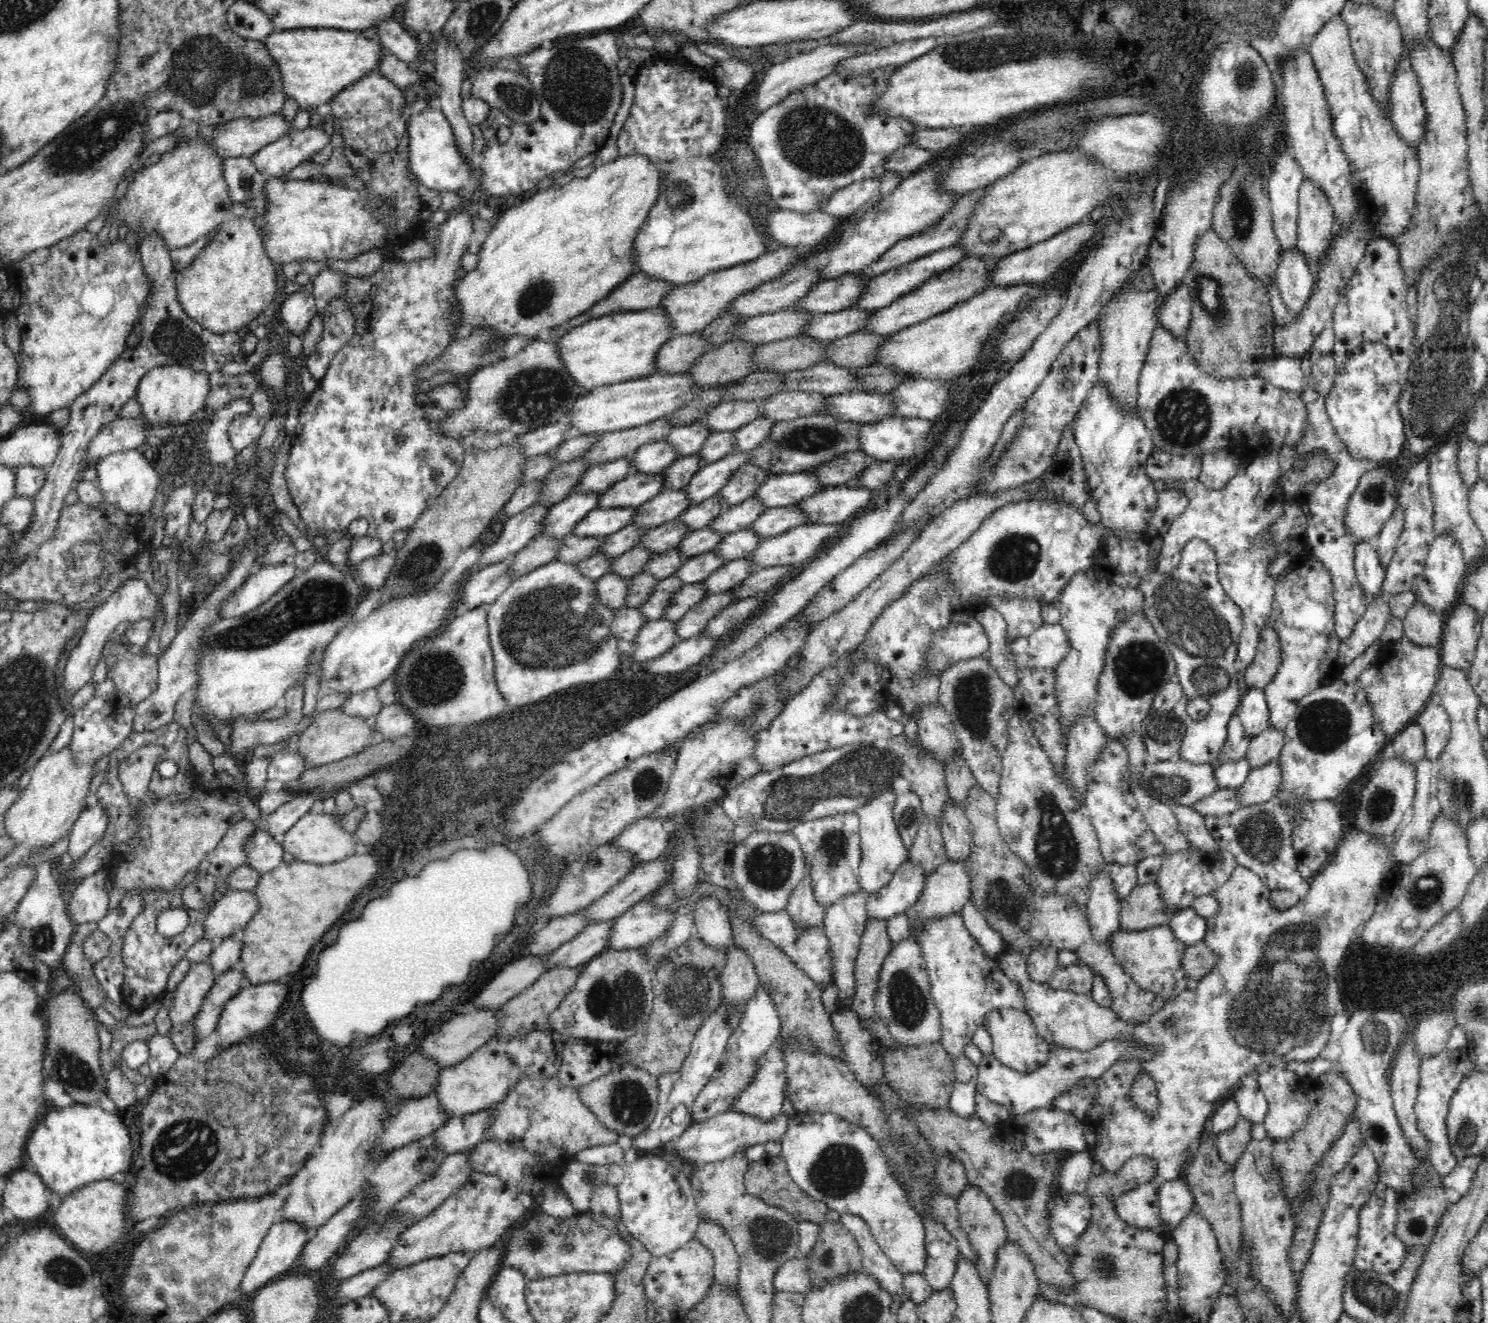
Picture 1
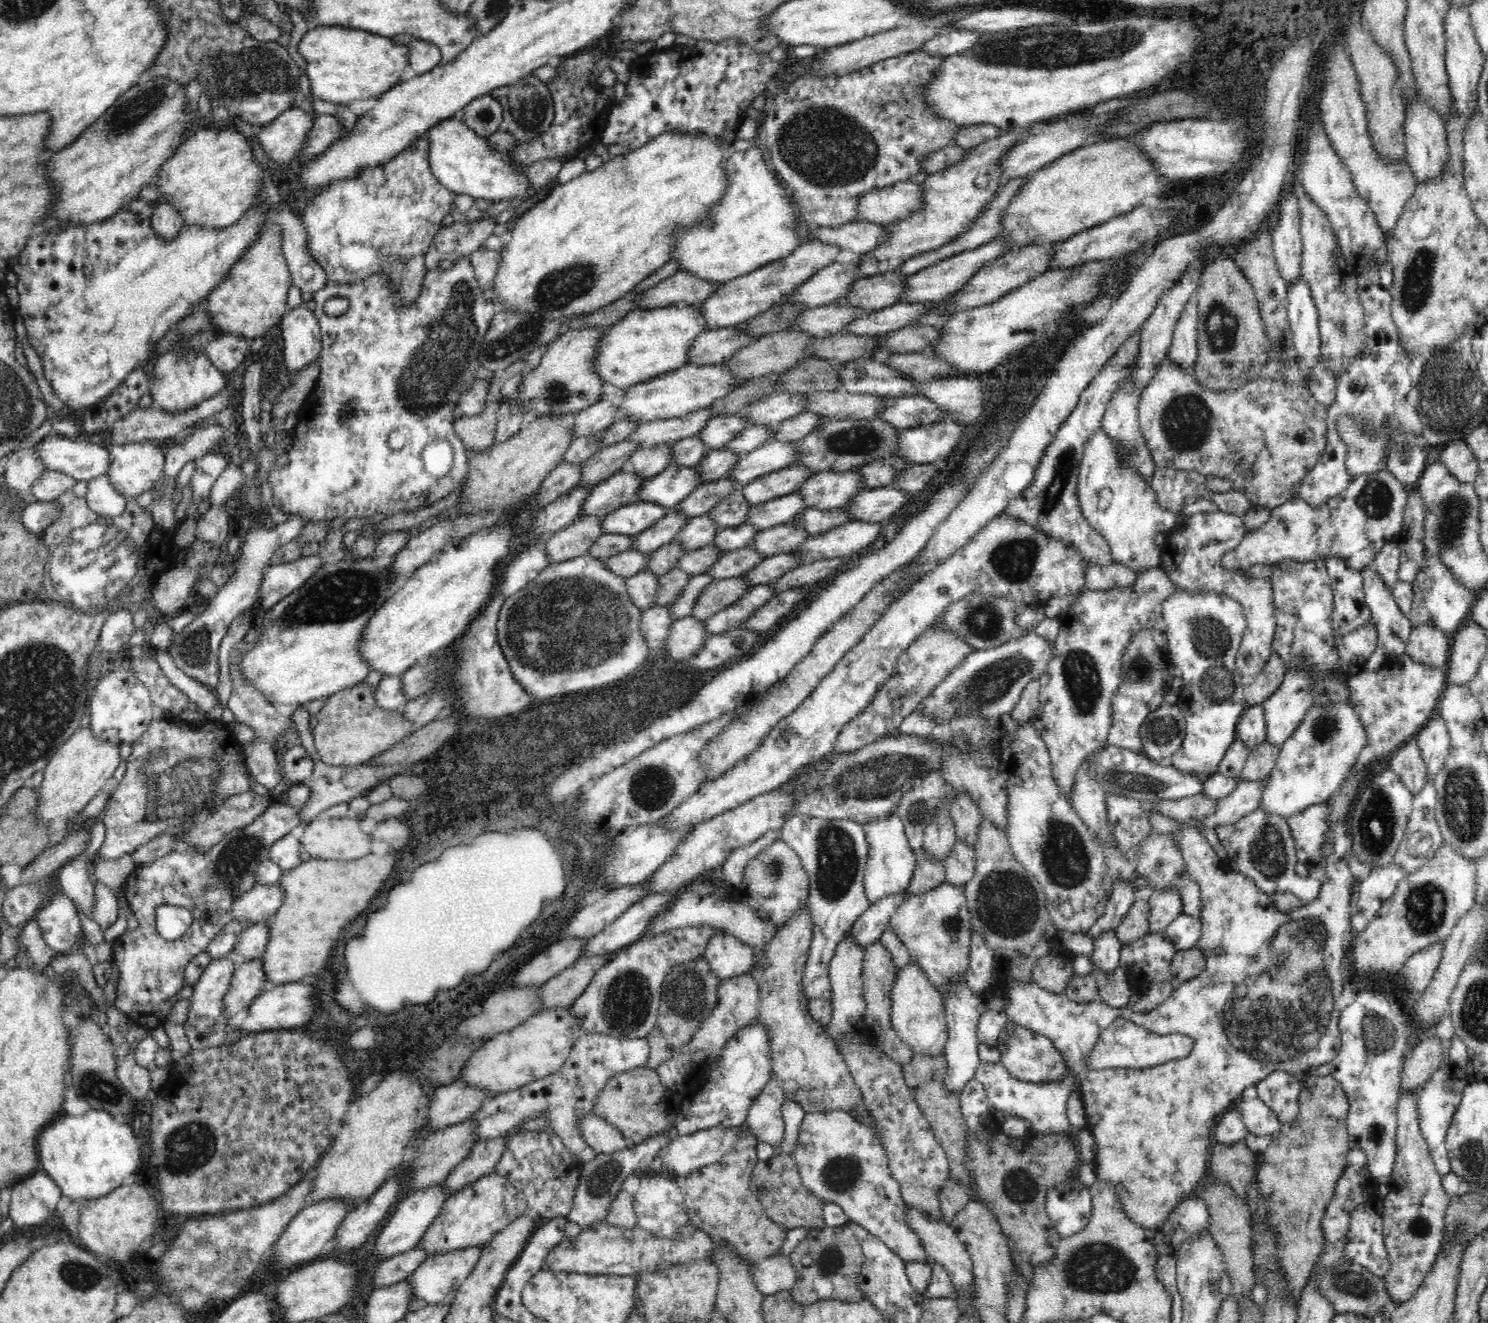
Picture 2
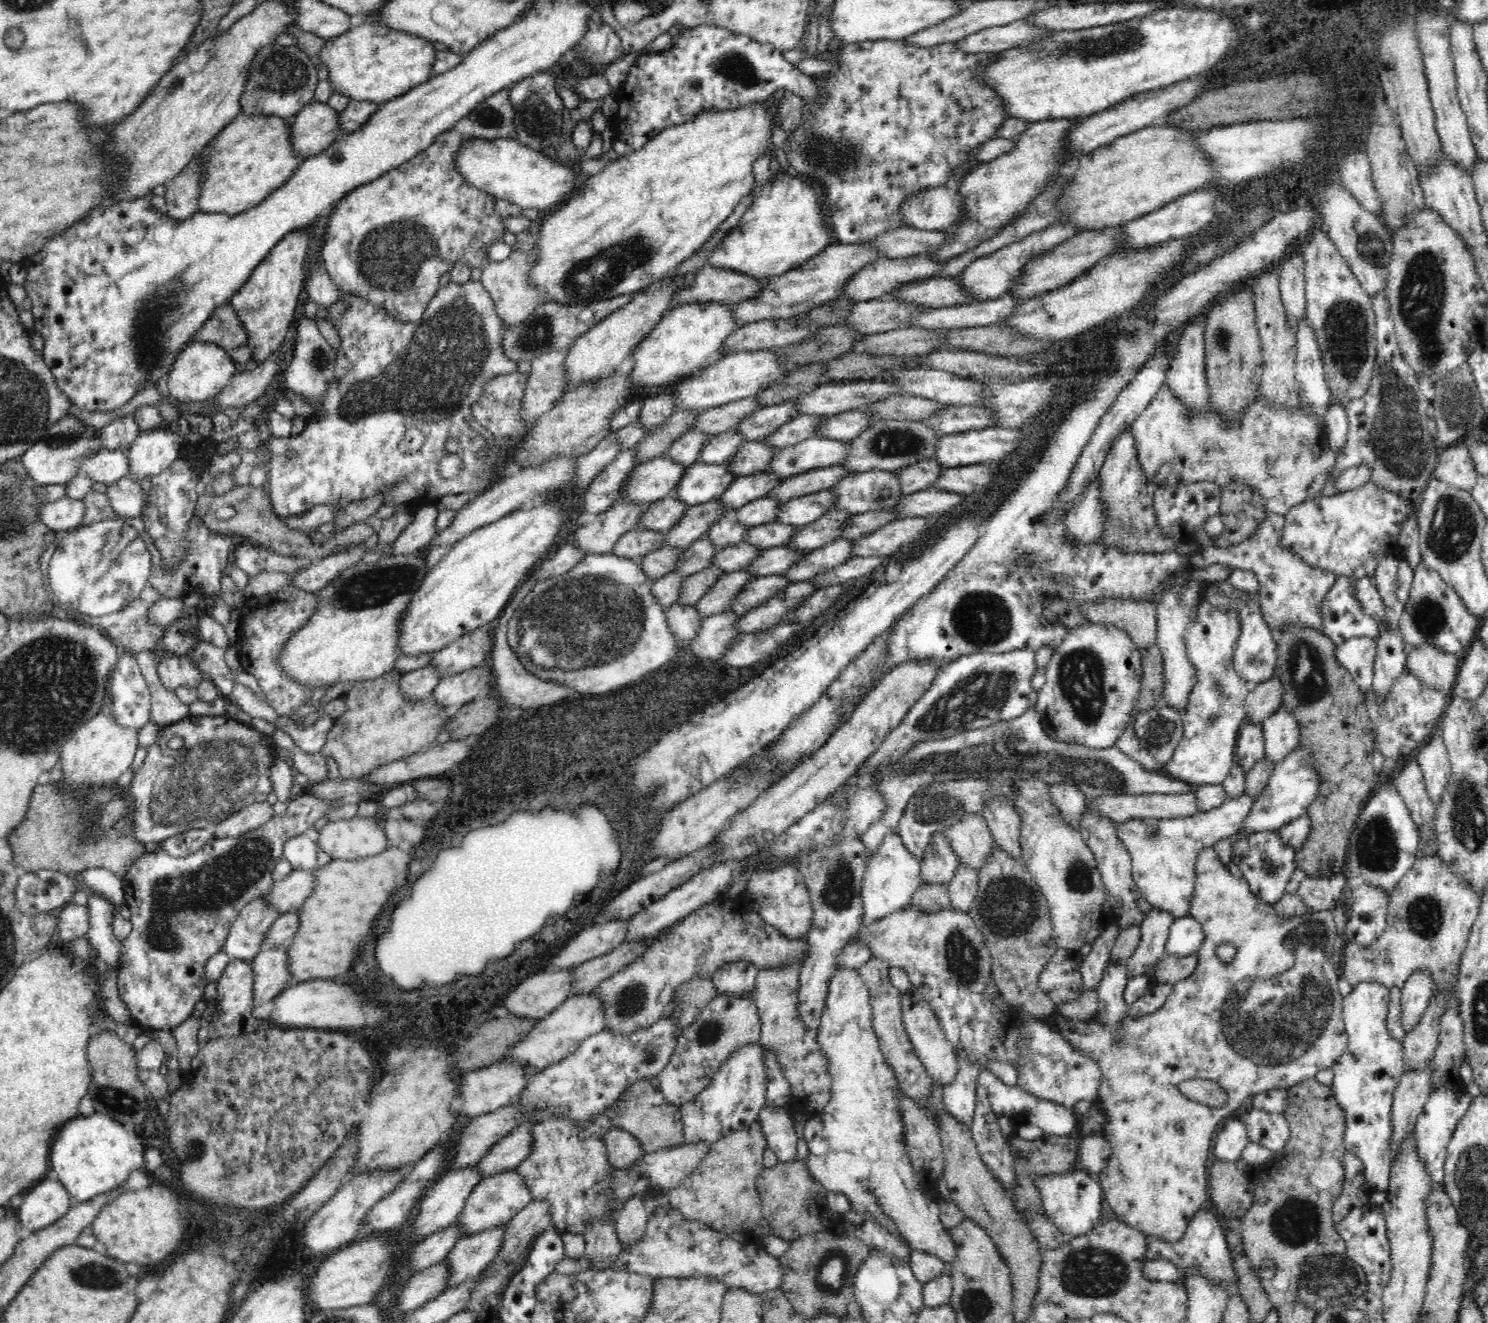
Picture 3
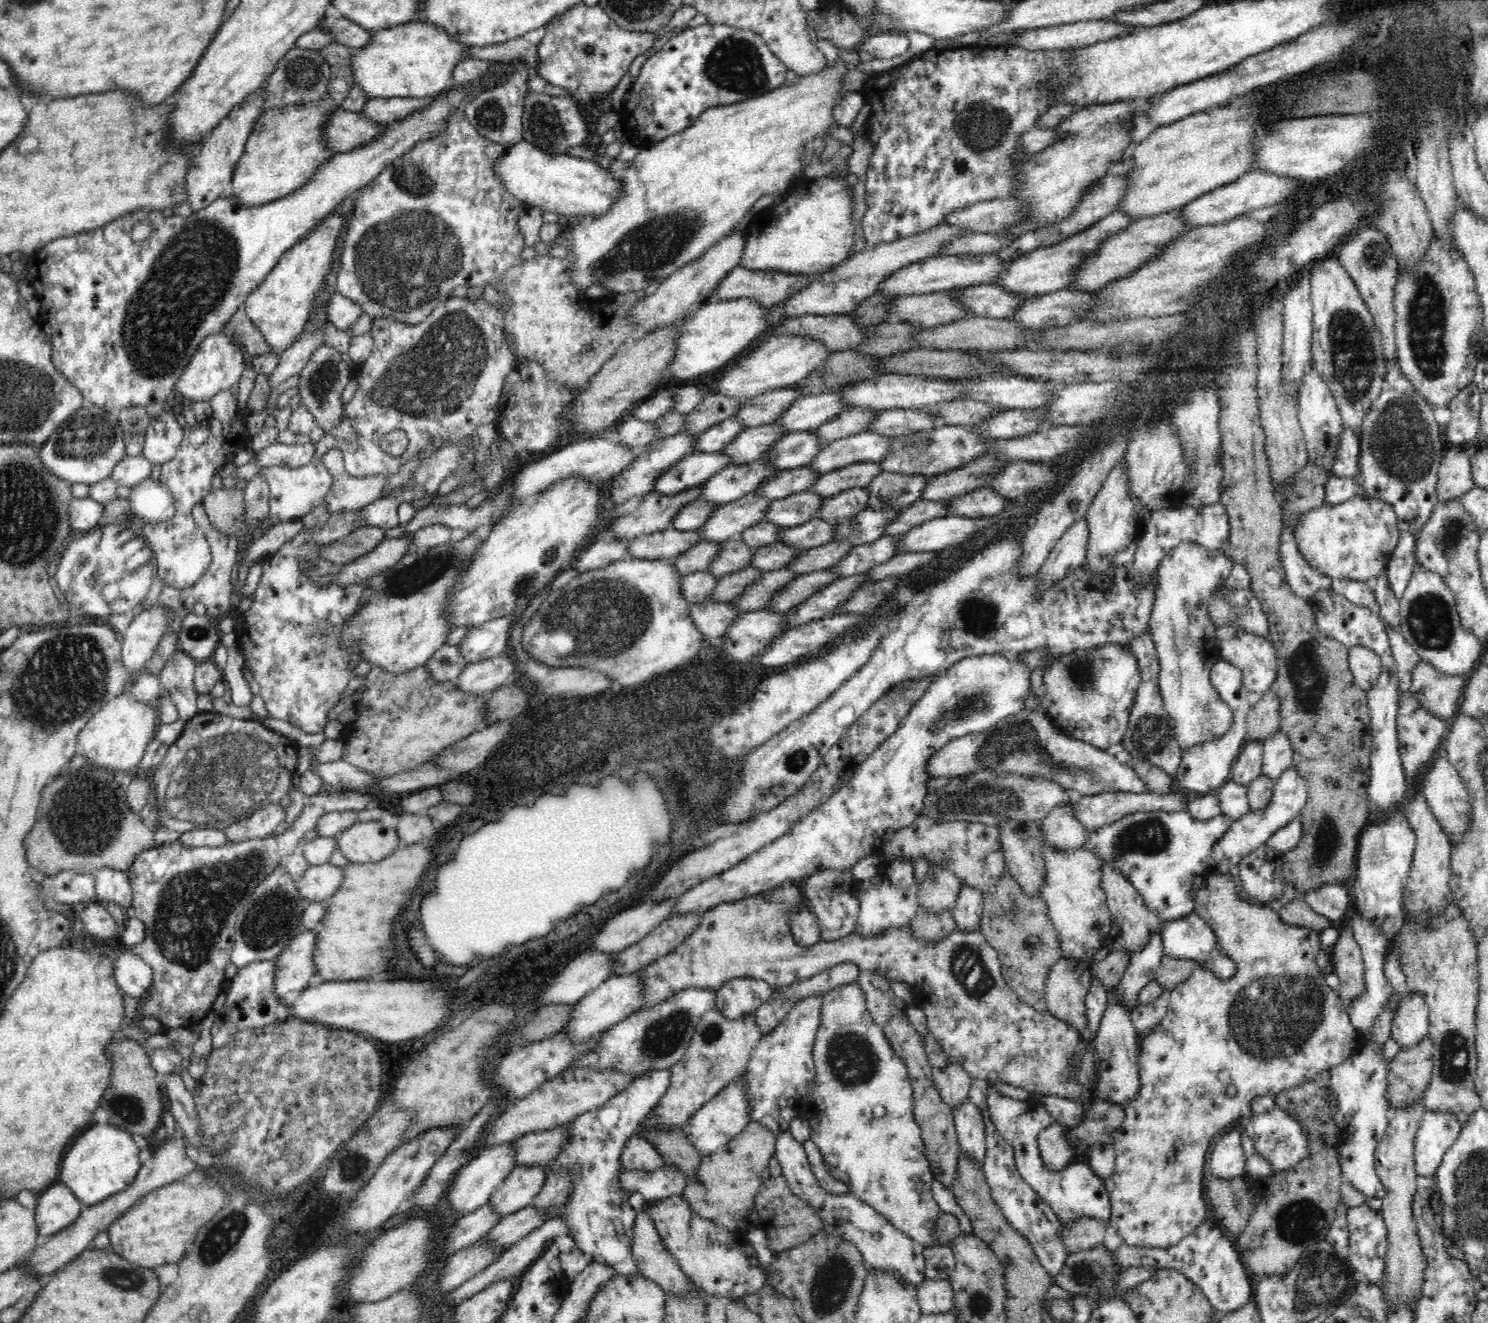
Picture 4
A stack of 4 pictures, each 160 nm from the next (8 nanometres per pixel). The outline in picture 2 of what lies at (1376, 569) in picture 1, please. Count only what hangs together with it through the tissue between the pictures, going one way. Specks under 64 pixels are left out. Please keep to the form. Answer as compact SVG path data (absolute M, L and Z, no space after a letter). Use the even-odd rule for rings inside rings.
M1374 561L1365 567L1362 567L1361 575L1363 576L1363 589L1365 592L1365 601L1368 603L1371 610L1371 621L1378 631L1378 642L1374 652L1368 660L1365 660L1366 671L1378 671L1385 666L1386 663L1397 659L1401 654L1406 653L1406 643L1412 631L1412 624L1409 617L1406 617L1398 603L1394 600L1394 595L1391 589L1386 586L1382 577L1378 575Z

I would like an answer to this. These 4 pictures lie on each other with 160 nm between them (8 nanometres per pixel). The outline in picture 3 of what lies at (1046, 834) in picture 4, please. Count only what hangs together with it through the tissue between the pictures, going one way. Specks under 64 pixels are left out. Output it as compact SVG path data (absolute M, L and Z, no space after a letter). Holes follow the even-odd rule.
M1052 784L1049 786L1054 805L1058 807L1060 815L1079 830L1082 813L1087 809L1086 797L1074 784Z

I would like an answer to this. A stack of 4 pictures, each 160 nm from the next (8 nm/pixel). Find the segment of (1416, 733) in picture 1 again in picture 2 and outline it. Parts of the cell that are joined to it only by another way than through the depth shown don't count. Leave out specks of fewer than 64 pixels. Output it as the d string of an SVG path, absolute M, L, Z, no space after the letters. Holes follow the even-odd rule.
M1416 736L1392 753L1389 766L1398 774L1399 780L1406 785L1413 797L1425 787L1428 771Z

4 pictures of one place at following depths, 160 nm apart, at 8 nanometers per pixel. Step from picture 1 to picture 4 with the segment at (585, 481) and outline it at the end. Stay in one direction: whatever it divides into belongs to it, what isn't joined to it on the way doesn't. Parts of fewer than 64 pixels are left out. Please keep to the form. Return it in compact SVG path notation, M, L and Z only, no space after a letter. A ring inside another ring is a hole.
M730 417L708 430L701 432L695 438L695 450L698 452L718 452L725 448L731 440L734 440L738 433L741 433L746 427L737 418Z

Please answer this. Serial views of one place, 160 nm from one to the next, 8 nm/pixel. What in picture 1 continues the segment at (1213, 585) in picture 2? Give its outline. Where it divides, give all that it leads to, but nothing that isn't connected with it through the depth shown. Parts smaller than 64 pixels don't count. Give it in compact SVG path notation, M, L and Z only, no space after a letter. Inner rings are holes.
M1284 445L1264 456L1254 457L1250 463L1242 461L1236 476L1222 490L1210 490L1199 479L1165 481L1168 489L1182 489L1188 496L1189 504L1163 536L1158 571L1170 573L1178 568L1182 548L1190 540L1204 540L1214 550L1220 584L1230 600L1240 607L1244 620L1237 646L1237 664L1240 668L1246 668L1254 660L1262 630L1270 622L1276 578L1268 572L1268 568L1281 556L1271 540L1270 526L1285 512L1287 501L1280 485L1281 473L1292 467L1296 458L1296 449Z

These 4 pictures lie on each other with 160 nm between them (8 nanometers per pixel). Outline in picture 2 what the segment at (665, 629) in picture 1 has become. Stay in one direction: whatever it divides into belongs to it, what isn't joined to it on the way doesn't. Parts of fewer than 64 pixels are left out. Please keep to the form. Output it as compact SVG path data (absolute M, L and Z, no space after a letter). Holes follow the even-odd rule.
M693 617L674 620L665 638L665 651L674 660L688 660L693 654L700 652L704 641L710 636L705 628L706 622Z

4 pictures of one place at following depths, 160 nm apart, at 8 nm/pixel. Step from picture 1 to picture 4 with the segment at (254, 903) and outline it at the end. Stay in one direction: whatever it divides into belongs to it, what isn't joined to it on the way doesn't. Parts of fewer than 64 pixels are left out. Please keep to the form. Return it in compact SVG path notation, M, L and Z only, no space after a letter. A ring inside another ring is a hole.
M329 862L318 866L310 865L303 877L295 881L302 898L310 902L324 902L331 897L343 879L343 867Z

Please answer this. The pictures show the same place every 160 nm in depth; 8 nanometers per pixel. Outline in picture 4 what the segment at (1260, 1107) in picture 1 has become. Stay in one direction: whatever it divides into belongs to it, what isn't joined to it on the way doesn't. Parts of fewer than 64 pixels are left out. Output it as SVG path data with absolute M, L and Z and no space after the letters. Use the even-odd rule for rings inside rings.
M1279 1107L1268 1113L1246 1114L1241 1120L1242 1129L1250 1136L1257 1152L1270 1161L1274 1171L1283 1171L1296 1166L1310 1156L1307 1134L1303 1132L1301 1121L1293 1114L1282 1111Z

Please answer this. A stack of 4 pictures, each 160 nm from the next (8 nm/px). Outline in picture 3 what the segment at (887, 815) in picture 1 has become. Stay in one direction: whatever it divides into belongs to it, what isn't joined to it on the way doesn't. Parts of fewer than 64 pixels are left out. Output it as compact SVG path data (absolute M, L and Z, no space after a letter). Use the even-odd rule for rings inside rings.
M898 827L888 831L882 844L869 854L867 860L861 888L865 922L873 923L884 916L892 915L894 911L910 906L914 891L922 881L920 858L906 848Z

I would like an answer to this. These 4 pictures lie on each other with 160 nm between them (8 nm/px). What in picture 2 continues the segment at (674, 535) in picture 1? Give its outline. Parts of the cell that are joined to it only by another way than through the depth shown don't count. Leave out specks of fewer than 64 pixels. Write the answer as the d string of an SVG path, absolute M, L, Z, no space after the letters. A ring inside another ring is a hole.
M708 515L690 518L684 527L675 536L675 542L684 549L698 549L712 545L714 535L718 532L718 526Z

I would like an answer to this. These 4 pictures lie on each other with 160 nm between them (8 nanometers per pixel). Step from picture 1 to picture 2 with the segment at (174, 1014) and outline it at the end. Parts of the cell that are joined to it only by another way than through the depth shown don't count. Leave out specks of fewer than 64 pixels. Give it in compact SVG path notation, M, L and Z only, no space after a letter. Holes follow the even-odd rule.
M227 957L212 959L206 966L198 982L193 985L194 994L190 996L190 1008L188 1009L188 1018L184 1022L184 1033L188 1037L188 1043L191 1044L191 1050L204 1050L218 1046L230 1039L235 1039L239 1035L232 1029L226 1029L228 1018L223 1015L224 1000L226 994L230 992L230 984L234 978L234 962Z

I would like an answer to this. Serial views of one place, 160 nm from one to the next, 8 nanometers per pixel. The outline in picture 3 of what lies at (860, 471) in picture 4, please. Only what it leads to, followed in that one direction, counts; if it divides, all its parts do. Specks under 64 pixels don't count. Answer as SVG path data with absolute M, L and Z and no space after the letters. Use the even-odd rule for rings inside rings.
M834 464L828 467L816 467L806 473L792 475L770 492L769 499L788 502L792 498L802 498L806 494L814 494L820 490L831 490L832 486L848 476L849 470L841 465Z

